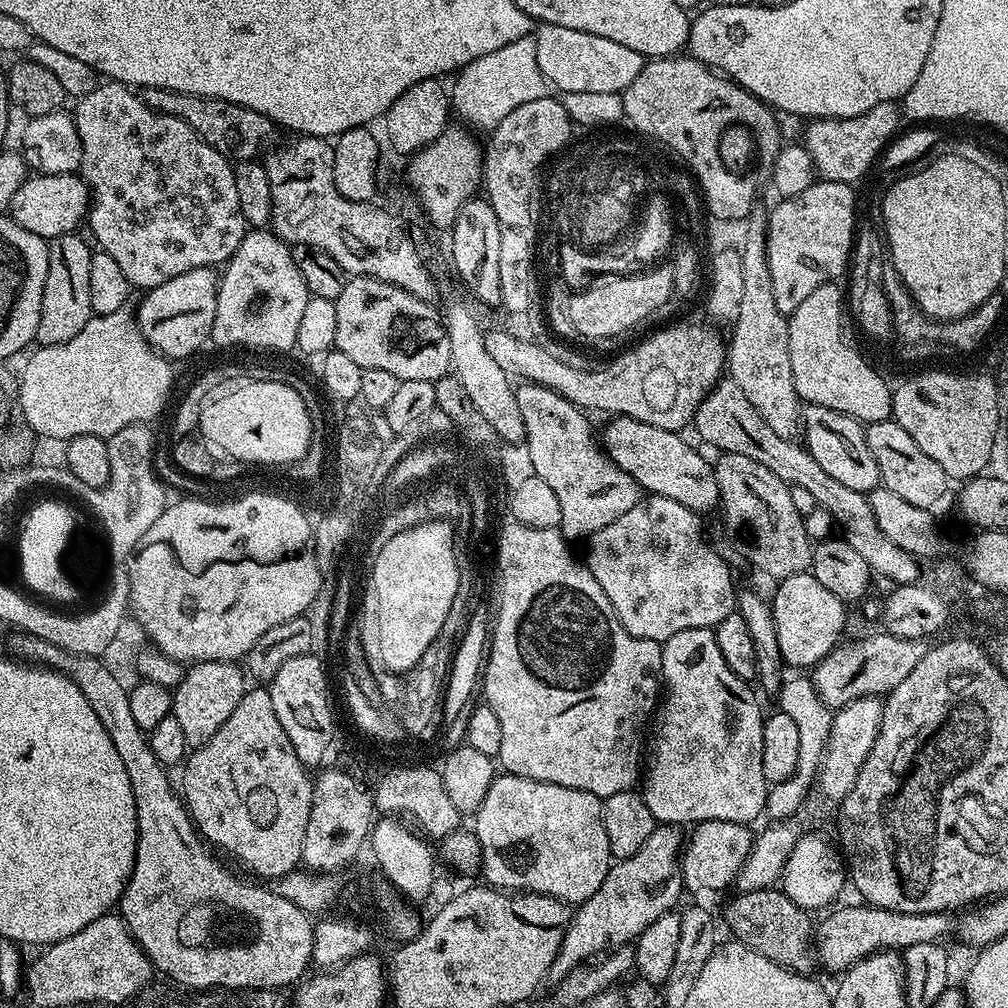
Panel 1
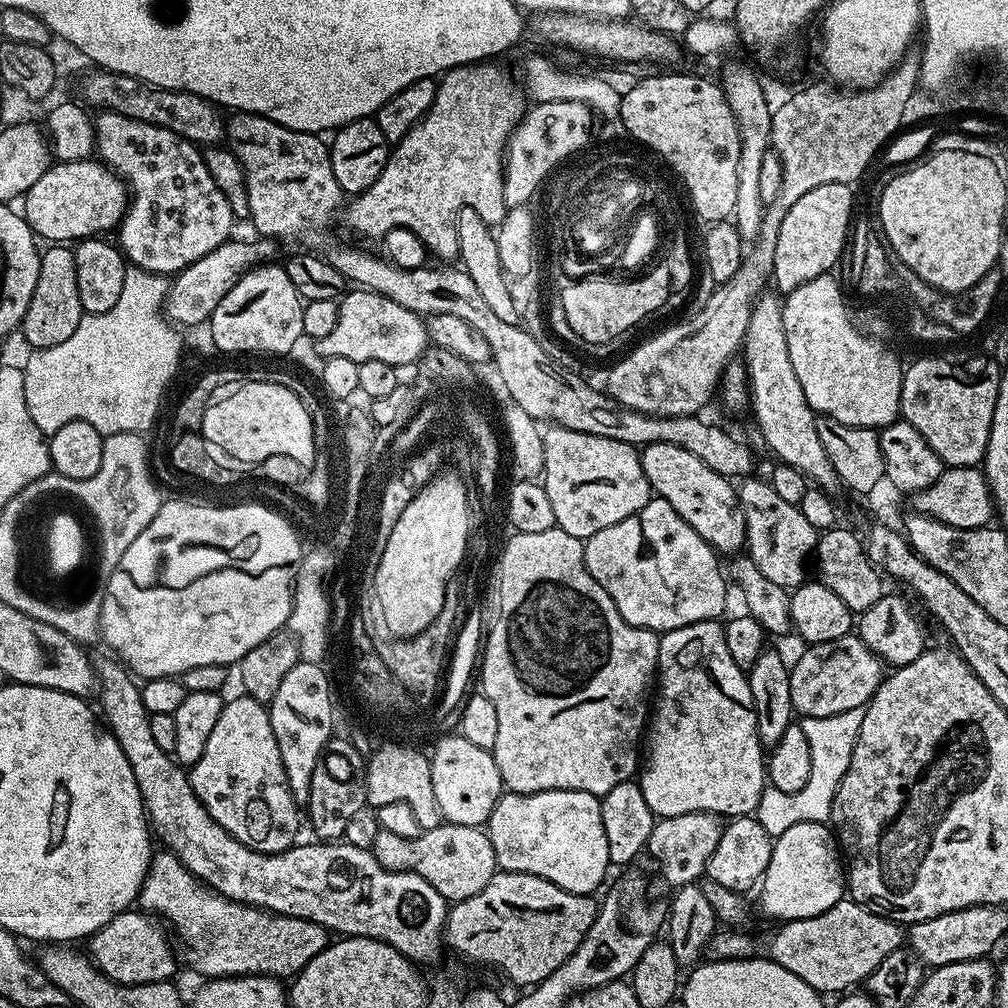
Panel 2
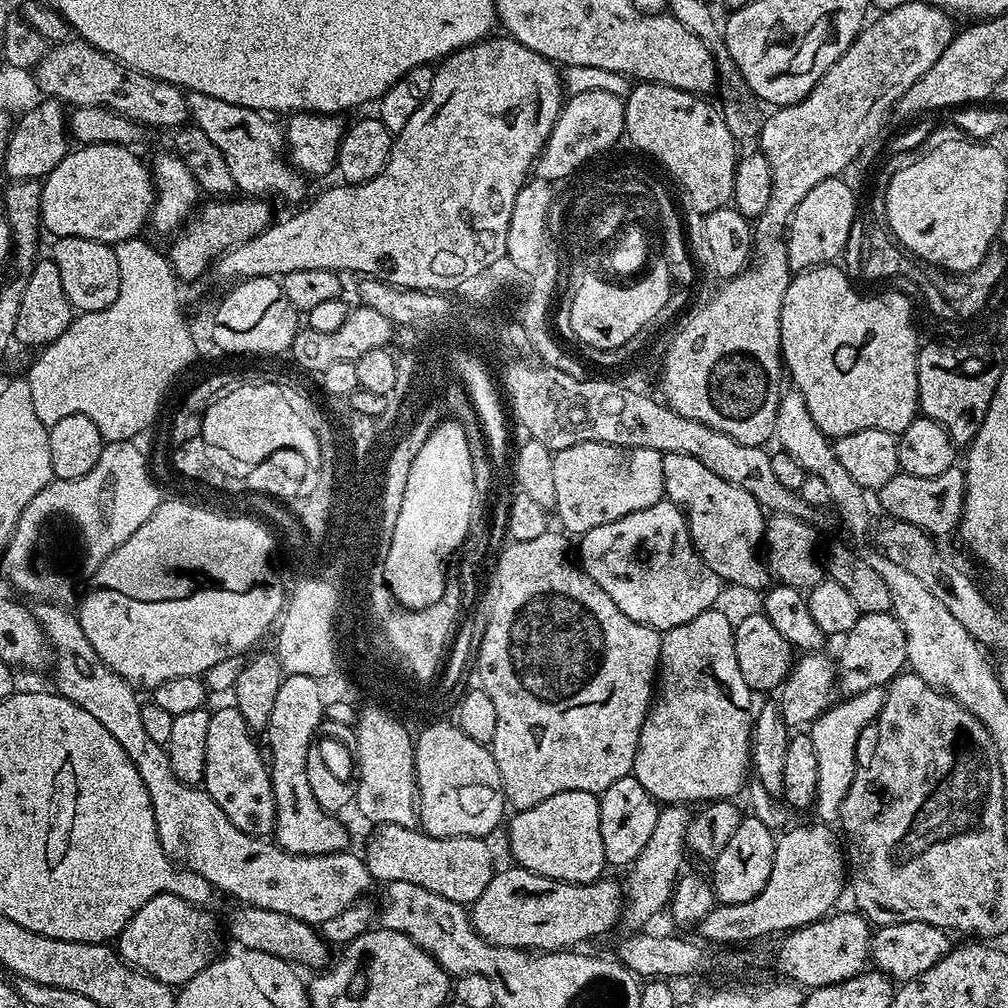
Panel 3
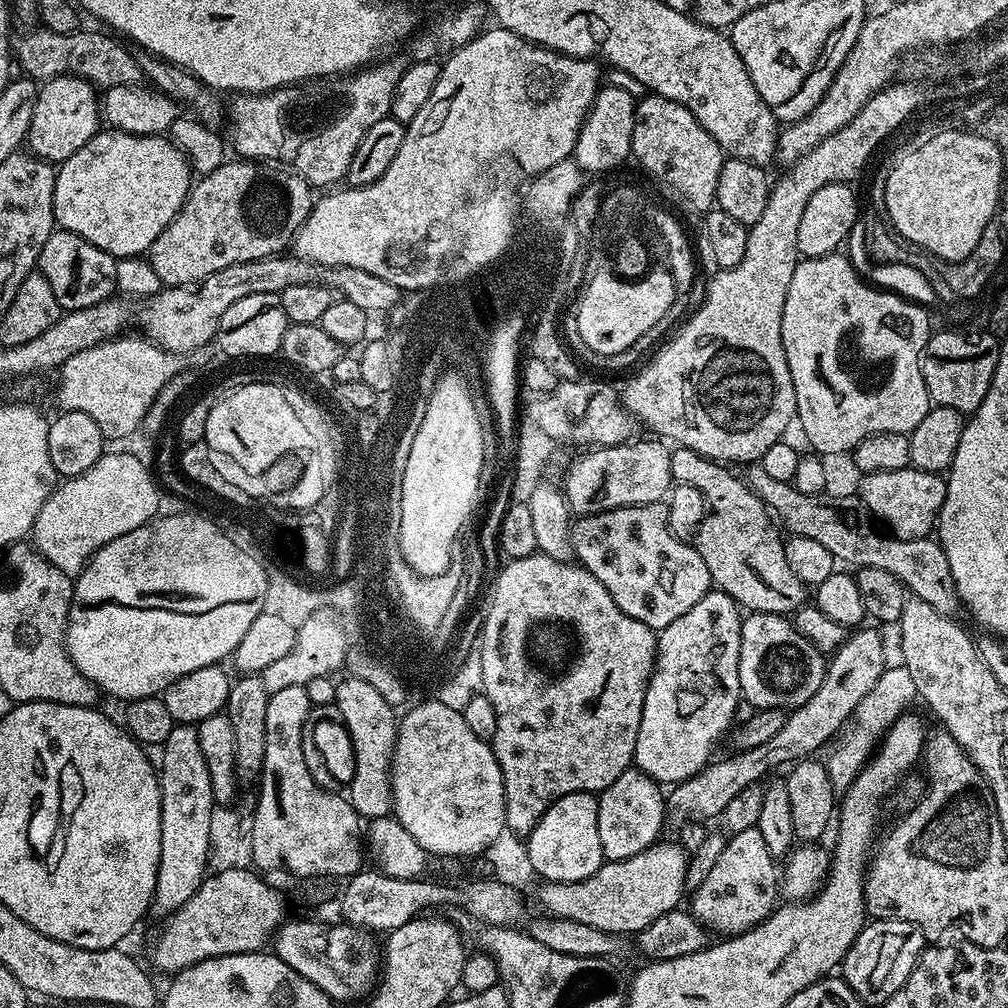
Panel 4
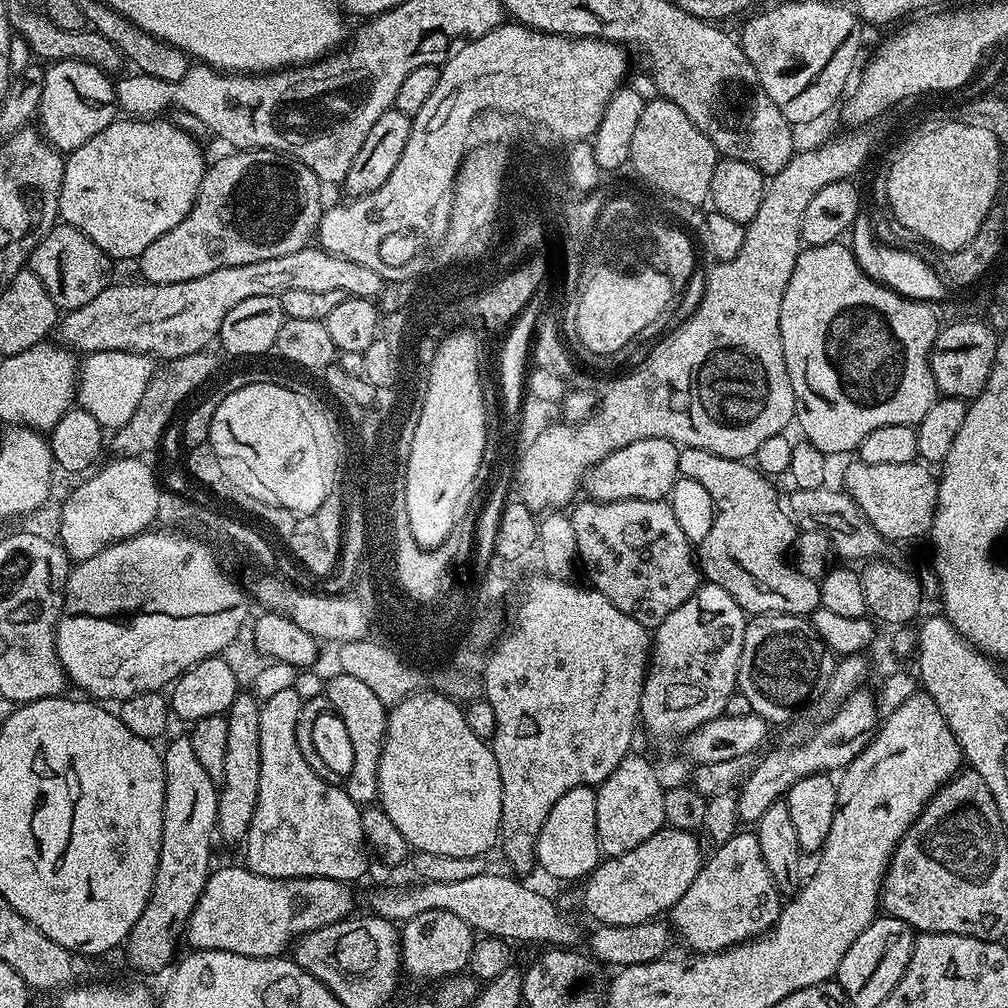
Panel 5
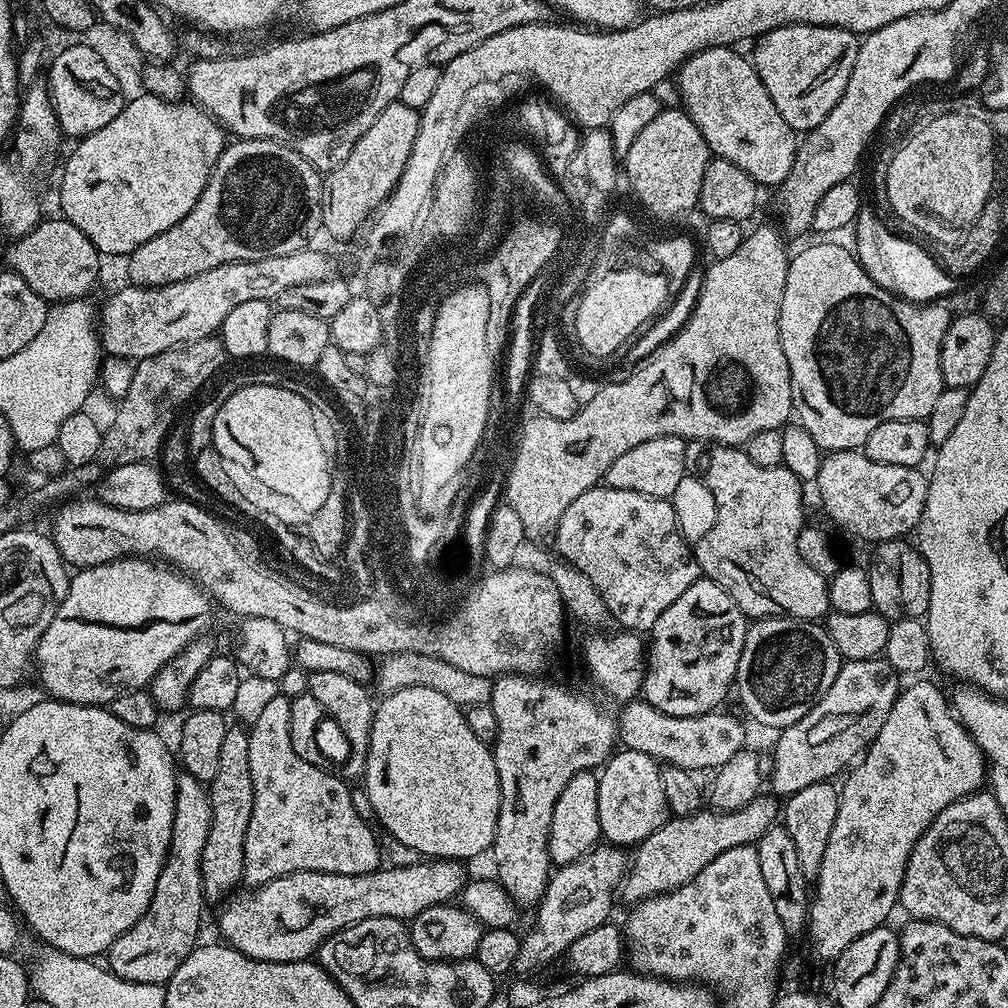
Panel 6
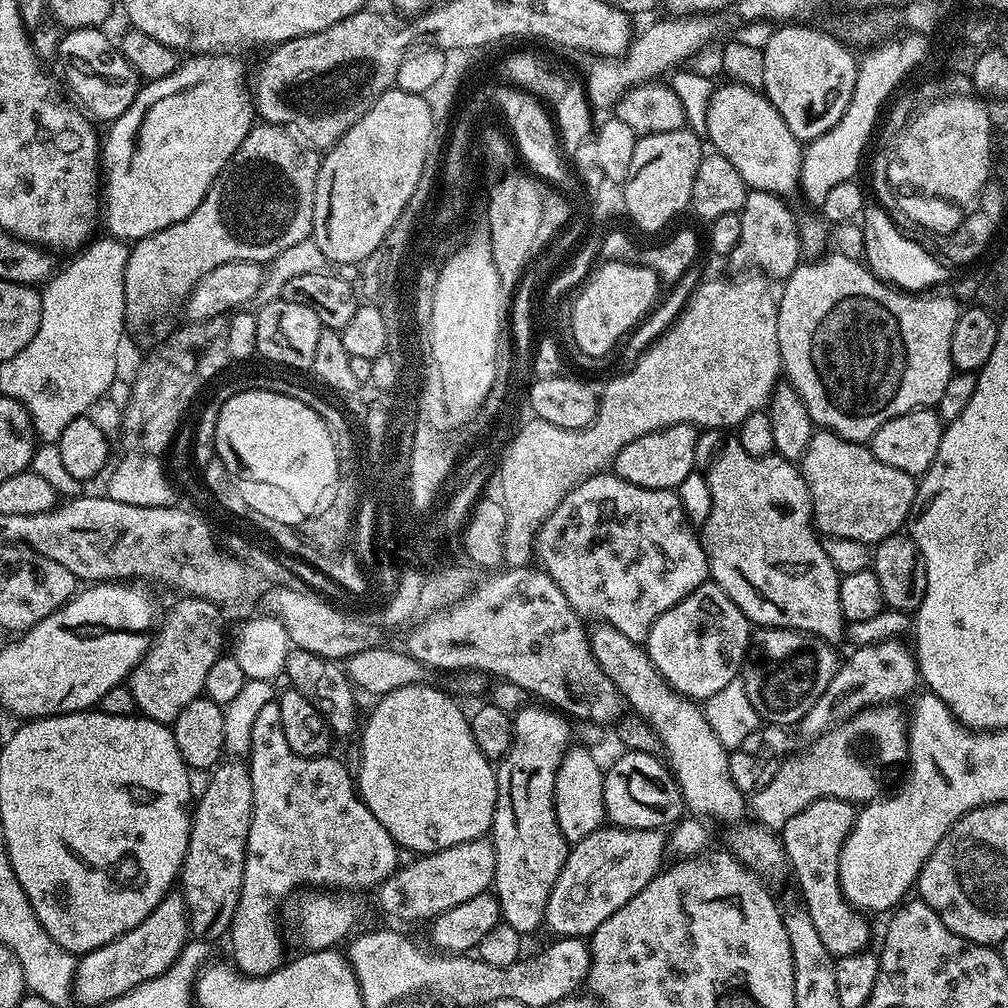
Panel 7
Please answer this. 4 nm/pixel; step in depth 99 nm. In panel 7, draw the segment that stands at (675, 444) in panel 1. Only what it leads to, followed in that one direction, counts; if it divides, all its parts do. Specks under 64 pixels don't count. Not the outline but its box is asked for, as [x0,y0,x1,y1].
[699,439,846,642]

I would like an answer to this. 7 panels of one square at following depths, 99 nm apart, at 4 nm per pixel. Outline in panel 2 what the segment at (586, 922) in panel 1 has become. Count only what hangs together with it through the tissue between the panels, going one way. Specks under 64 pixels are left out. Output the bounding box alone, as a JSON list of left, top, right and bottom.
[646,812,725,889]

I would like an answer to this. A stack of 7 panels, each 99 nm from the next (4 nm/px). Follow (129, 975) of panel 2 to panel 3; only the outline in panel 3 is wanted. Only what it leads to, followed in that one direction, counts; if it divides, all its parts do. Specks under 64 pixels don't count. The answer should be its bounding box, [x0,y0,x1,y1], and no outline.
[118,892,216,986]

